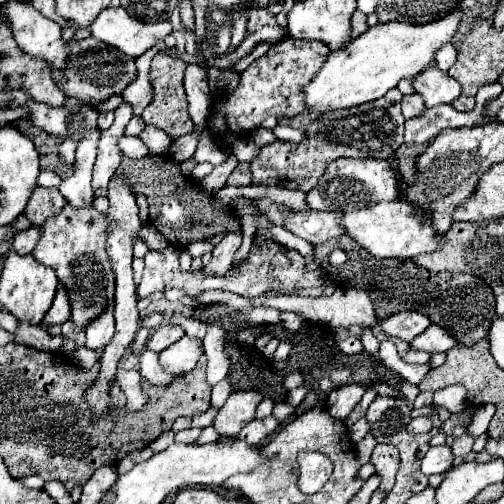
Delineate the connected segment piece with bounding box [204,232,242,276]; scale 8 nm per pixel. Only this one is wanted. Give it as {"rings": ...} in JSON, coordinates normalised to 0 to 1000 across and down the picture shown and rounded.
{"rings":[[[452,460],[444,468],[444,476],[425,492],[421,520],[413,528],[405,528],[405,540],[409,544],[433,544],[433,548],[448,544],[452,532],[460,528],[464,504],[476,492],[476,484],[480,484],[480,464],[476,460]]]}

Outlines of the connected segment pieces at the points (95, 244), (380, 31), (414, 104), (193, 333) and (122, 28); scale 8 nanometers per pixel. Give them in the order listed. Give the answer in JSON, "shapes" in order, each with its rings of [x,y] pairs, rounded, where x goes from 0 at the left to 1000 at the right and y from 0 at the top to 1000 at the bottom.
{"shapes":[[[[131,405],[123,417],[119,429],[103,429],[103,437],[83,448],[83,472],[67,496],[67,512],[107,532],[111,548],[127,560],[143,603],[143,639],[175,643],[226,599],[226,540],[210,508],[214,440],[183,405],[159,417]]],[[[917,16],[881,32],[877,40],[849,48],[806,48],[806,44],[766,44],[730,56],[722,67],[702,75],[683,99],[659,103],[635,143],[603,171],[607,210],[631,226],[651,218],[698,214],[722,202],[750,198],[770,179],[786,175],[802,155],[825,155],[849,131],[865,127],[865,99],[877,87],[897,87],[905,60],[917,40]]],[[[817,187],[817,190],[802,190],[798,194],[798,226],[806,234],[825,234],[841,222],[841,198],[829,190],[829,187]]],[[[345,623],[337,643],[349,643],[357,651],[365,651],[365,659],[377,667],[377,671],[389,671],[389,675],[401,675],[405,663],[409,663],[409,647],[397,643],[389,631],[381,627],[357,627],[357,623]]],[[[238,12],[202,20],[190,44],[179,52],[179,63],[190,79],[222,87],[246,107],[274,115],[306,95],[333,67],[341,67],[341,48],[333,40],[310,48],[278,44]]]]}

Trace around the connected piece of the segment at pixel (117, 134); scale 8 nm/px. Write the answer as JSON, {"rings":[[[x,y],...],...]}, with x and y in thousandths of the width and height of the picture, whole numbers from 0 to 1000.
{"rings":[[[246,202],[230,222],[230,238],[214,258],[198,258],[198,278],[194,278],[194,310],[187,325],[187,349],[183,349],[183,373],[210,373],[218,353],[226,349],[238,317],[242,317],[242,298],[234,294],[234,278],[246,270],[250,246],[262,234],[262,214]]]}

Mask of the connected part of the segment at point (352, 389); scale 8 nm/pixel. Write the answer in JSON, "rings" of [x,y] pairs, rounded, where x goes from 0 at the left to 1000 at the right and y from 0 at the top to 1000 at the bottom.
{"rings":[[[687,762],[687,766],[655,778],[647,810],[651,810],[655,825],[663,825],[667,833],[683,833],[702,813],[702,806],[718,794],[718,786],[722,786],[722,766]]]}

